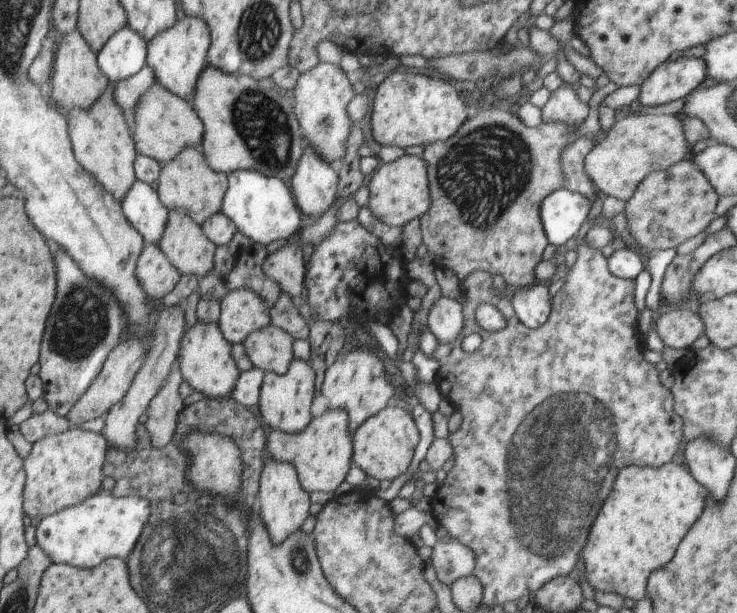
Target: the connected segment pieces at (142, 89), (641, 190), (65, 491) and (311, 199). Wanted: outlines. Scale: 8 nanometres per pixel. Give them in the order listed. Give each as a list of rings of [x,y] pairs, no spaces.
[[[146,65],[142,72],[117,85],[116,98],[118,98],[118,104],[124,108],[131,125],[142,98],[154,88],[156,82],[159,82],[156,70],[152,66]]]
[[[693,158],[656,171],[644,178],[634,196],[626,201],[625,214],[628,228],[640,251],[674,248],[698,236],[714,220],[718,194]]]
[[[73,427],[68,432],[49,436],[33,444],[30,456],[25,460],[25,469],[28,473],[26,491],[24,492],[25,509],[30,517],[48,518],[62,510],[72,508],[76,504],[88,500],[102,490],[106,474],[106,458],[108,458],[109,440],[103,432],[94,432],[80,427]]]
[[[305,144],[296,176],[290,185],[300,210],[304,212],[308,223],[311,223],[337,200],[338,173],[333,164],[320,158],[320,154],[310,144]]]

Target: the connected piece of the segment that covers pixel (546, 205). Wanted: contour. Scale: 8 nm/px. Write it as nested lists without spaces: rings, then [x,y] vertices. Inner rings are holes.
[[[565,187],[544,198],[540,214],[549,244],[562,246],[575,237],[591,209],[592,202],[586,196]]]

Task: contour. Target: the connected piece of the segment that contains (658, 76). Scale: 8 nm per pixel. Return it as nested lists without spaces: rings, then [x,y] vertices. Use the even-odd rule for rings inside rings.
[[[682,55],[664,62],[644,80],[639,100],[643,106],[660,106],[689,97],[707,77],[708,62],[704,58]]]

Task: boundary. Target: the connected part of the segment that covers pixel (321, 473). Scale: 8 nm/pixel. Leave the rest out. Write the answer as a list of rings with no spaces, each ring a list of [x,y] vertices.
[[[342,408],[327,409],[322,416],[314,418],[303,432],[293,434],[279,429],[271,430],[267,447],[274,459],[296,465],[299,481],[305,491],[334,492],[344,482],[346,472],[350,470],[352,442],[349,417],[348,412]]]

